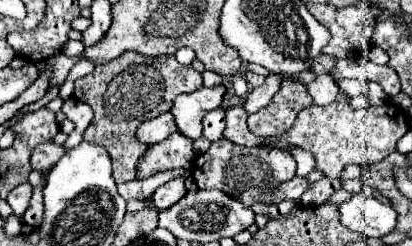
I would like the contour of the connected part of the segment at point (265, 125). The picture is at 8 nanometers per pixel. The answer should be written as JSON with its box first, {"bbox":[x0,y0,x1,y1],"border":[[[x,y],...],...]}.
{"bbox":[247,78,313,136],"border":[[[285,78],[281,90],[273,96],[271,104],[261,108],[261,112],[249,114],[247,126],[257,136],[279,136],[289,126],[293,126],[297,112],[311,106],[313,100],[301,82]]]}

